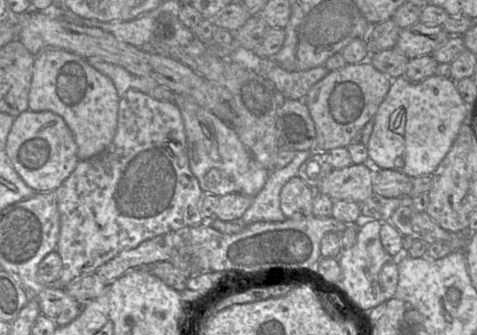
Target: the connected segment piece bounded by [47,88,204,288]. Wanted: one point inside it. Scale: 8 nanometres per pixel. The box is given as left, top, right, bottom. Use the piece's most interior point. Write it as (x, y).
(141, 186)

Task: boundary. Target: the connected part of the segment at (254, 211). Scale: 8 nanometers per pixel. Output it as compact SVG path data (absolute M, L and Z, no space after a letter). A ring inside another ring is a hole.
M298 151L293 160L282 169L273 170L269 173L269 177L262 190L254 197L252 205L242 215L241 218L232 221L232 223L241 225L243 228L255 222L281 222L286 219L280 207L280 192L283 186L295 176L298 176L300 166L311 156L312 151Z

